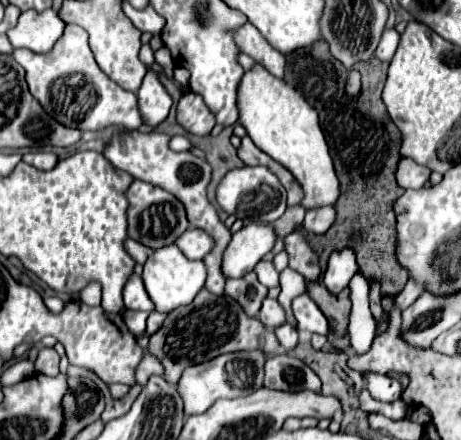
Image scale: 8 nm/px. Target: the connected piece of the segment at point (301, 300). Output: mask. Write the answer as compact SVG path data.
M308 294L292 300L292 314L298 322L298 330L306 330L310 334L328 334L328 321Z

